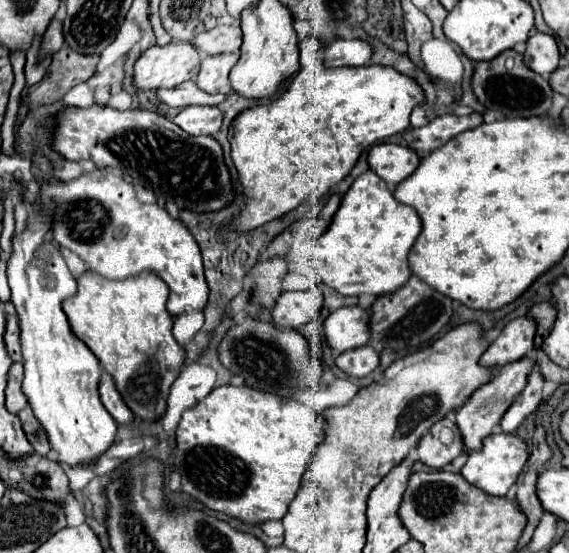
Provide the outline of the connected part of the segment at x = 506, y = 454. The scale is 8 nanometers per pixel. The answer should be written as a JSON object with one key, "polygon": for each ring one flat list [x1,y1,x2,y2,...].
{"polygon":[[495,432,495,434,491,434,483,442,483,448,481,450,469,454,467,464,461,468,461,474,463,474,463,478,469,484,481,488,485,494,505,496,509,492,509,488,515,484,517,476,521,474,527,458,529,458,527,444,517,434,501,434,501,432]]}

